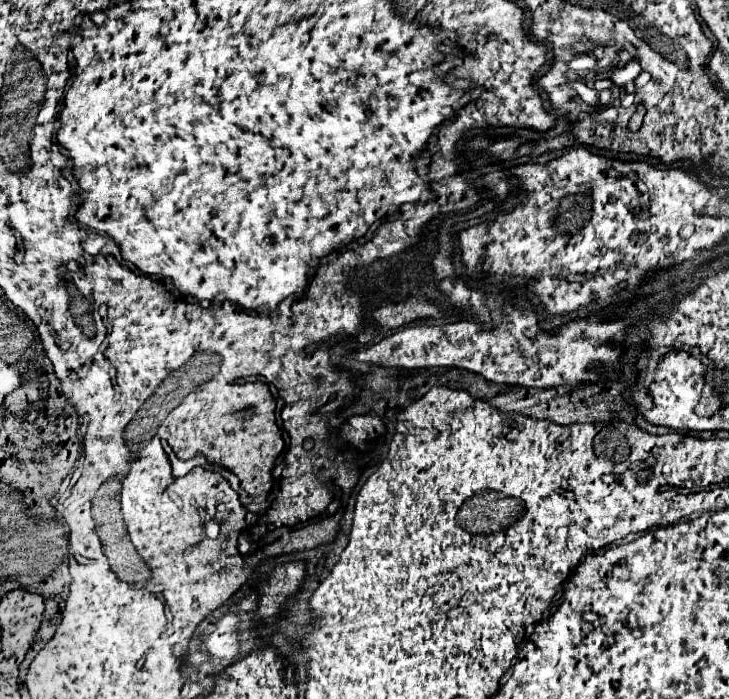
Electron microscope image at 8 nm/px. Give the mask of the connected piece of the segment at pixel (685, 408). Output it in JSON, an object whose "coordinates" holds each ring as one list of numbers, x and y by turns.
{"coordinates":[[686,351,668,353,660,363,656,381,650,385,654,409,646,411,644,417,654,425,664,425,672,429,692,429,692,411,698,405,702,387,704,387,704,365,700,363,700,359,688,355]]}

